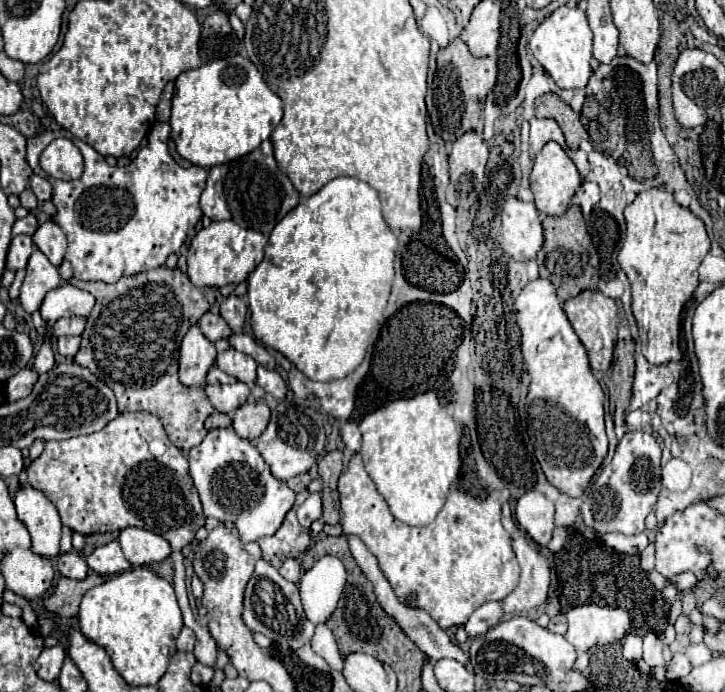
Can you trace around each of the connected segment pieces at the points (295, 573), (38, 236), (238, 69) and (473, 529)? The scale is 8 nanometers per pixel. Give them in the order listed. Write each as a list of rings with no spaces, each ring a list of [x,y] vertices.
[[[286,560],[280,566],[280,574],[290,582],[298,582],[300,580],[300,562],[298,560]]]
[[[44,222],[32,236],[36,246],[48,256],[54,266],[60,266],[66,252],[66,236],[54,222]]]
[[[232,56],[208,62],[190,72],[182,72],[174,80],[174,98],[172,98],[170,116],[170,136],[176,142],[176,152],[202,168],[212,168],[218,164],[232,162],[252,150],[256,150],[266,138],[270,138],[272,130],[282,120],[282,100],[268,88],[256,66],[244,56]]]
[[[360,454],[352,456],[348,470],[340,476],[338,492],[340,492],[340,504],[342,504],[342,516],[344,516],[340,522],[342,530],[346,534],[356,534],[368,546],[368,550],[372,550],[372,554],[380,562],[384,576],[392,584],[392,590],[396,592],[396,596],[400,598],[404,594],[414,592],[416,606],[426,610],[438,622],[440,628],[466,624],[468,616],[476,608],[480,608],[484,602],[504,600],[512,592],[512,586],[516,586],[520,568],[518,568],[514,550],[510,546],[510,534],[502,528],[502,522],[500,522],[500,514],[498,514],[500,492],[492,492],[486,500],[476,500],[464,490],[452,486],[444,508],[440,510],[438,518],[432,524],[420,526],[420,528],[408,526],[390,514],[386,500],[380,496],[372,478],[364,470]]]

